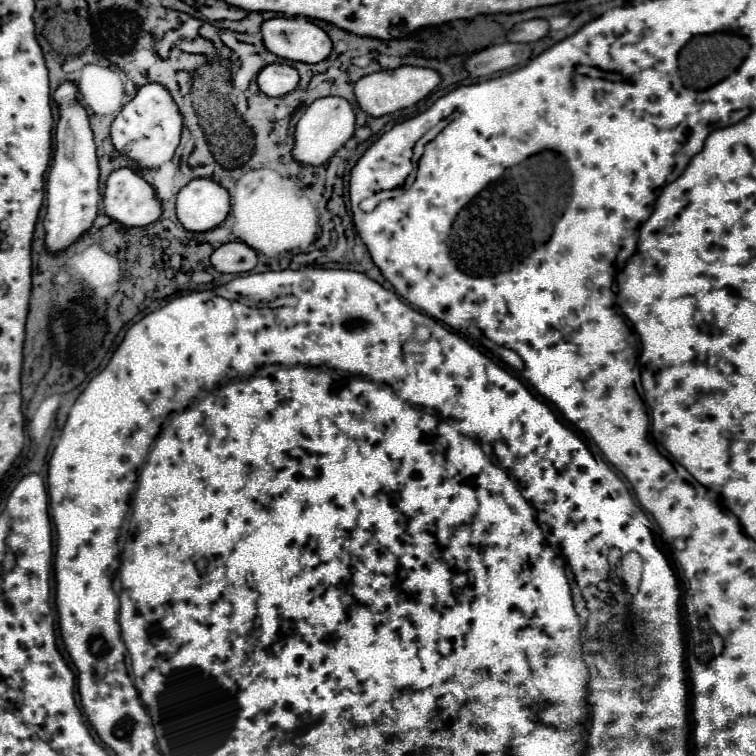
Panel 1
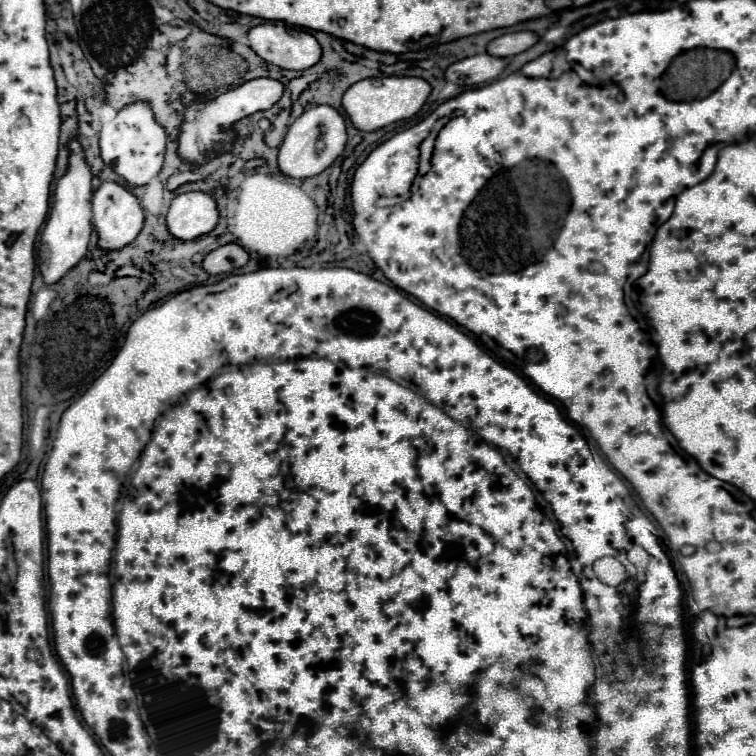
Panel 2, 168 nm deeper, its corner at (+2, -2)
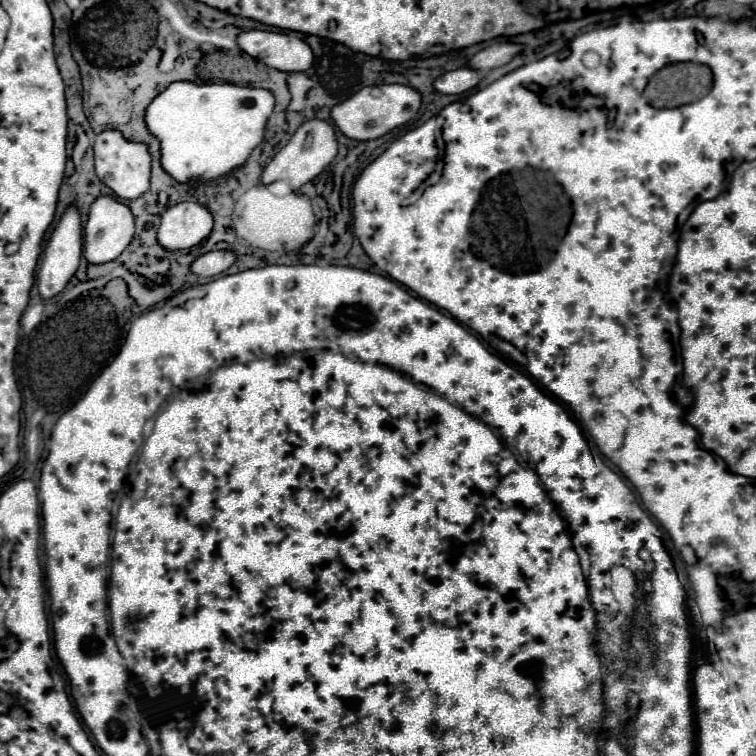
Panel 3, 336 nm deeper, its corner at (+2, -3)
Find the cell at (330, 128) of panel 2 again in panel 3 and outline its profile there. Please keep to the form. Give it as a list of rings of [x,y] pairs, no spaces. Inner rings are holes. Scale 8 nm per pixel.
[[[312,119],[306,121],[288,141],[288,145],[284,149],[280,149],[274,159],[266,165],[266,169],[262,171],[262,185],[270,185],[274,181],[286,181],[292,191],[298,191],[304,183],[312,181],[318,173],[324,171],[324,167],[336,157],[338,153],[338,143],[334,137],[334,129],[332,125],[328,125],[322,119]]]

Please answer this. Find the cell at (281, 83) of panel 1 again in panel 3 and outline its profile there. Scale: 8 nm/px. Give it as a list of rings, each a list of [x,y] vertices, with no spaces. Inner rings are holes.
[[[174,81],[160,95],[152,99],[146,107],[146,127],[160,141],[160,163],[162,169],[178,183],[188,183],[190,179],[214,181],[226,177],[234,169],[242,167],[250,153],[264,141],[266,121],[272,115],[274,97],[266,89],[238,87],[232,83],[192,83]]]

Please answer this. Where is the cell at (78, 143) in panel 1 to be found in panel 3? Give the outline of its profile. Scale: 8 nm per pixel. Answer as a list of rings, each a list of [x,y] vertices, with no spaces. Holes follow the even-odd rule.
[[[68,207],[54,229],[38,269],[38,291],[44,301],[56,297],[76,273],[82,257],[82,227],[76,207]]]

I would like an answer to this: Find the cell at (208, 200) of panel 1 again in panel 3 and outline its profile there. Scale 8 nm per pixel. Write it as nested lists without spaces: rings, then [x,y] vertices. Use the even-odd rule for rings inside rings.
[[[192,201],[168,207],[158,229],[158,243],[168,251],[190,249],[212,231],[212,213]]]

